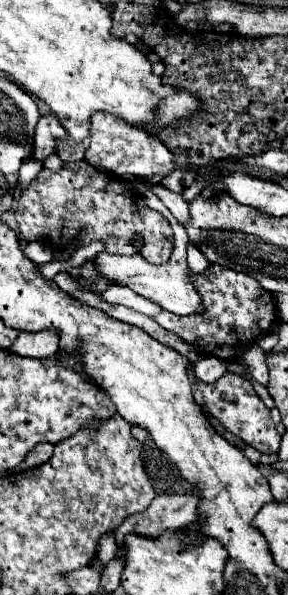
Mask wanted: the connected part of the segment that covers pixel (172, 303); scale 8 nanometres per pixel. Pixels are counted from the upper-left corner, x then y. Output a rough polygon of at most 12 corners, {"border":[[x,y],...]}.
{"border":[[153,193],[145,203],[172,225],[174,255],[152,265],[142,255],[96,255],[96,269],[174,315],[202,313],[184,249],[186,229]]}

